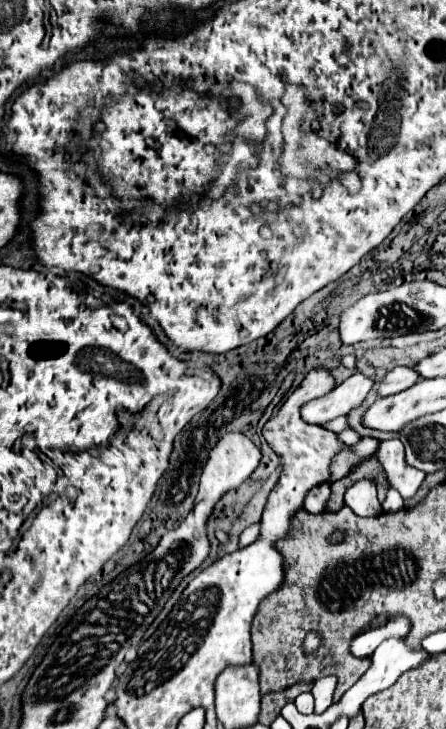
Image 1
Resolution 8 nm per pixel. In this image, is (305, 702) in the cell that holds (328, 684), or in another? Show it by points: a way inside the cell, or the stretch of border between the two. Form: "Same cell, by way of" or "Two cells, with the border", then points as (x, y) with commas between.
Two cells, with the border (311, 692), (315, 700), (314, 713)

